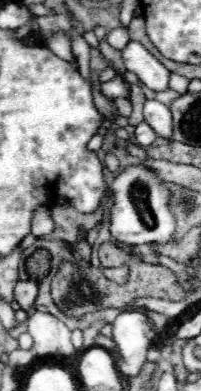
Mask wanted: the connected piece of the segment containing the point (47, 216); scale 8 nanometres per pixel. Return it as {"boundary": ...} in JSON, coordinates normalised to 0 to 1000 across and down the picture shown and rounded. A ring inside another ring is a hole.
{"boundary":[[[179,529],[159,550],[159,601],[169,606],[219,606],[269,591],[269,560],[259,560],[259,535],[249,529]]]}

